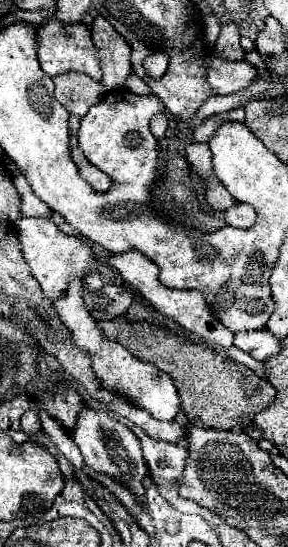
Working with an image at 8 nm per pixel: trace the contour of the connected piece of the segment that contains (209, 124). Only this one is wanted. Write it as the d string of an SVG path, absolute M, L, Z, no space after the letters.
M209 117L205 119L193 133L193 141L195 143L207 143L211 139L211 135L215 135L215 129L219 129L219 125L223 123L223 119L217 117Z

